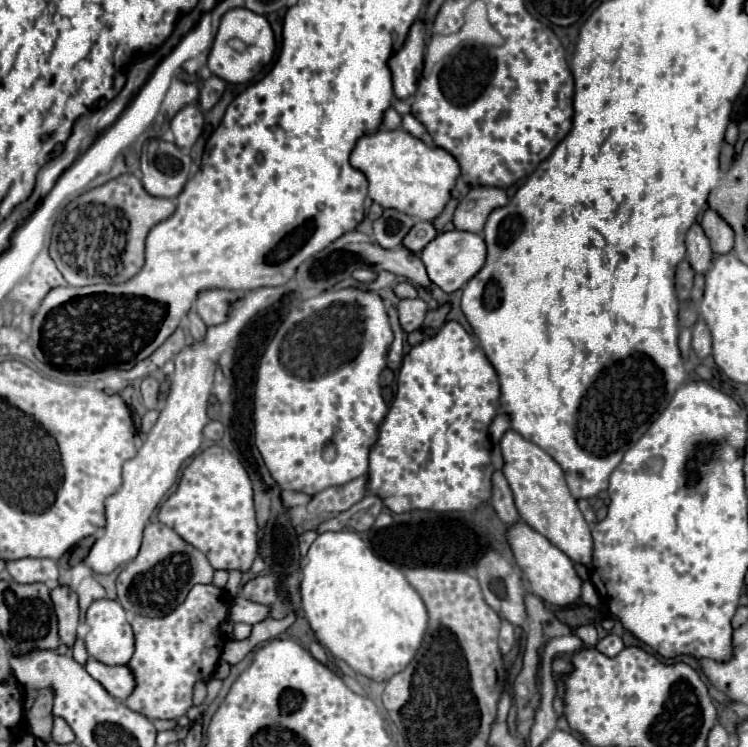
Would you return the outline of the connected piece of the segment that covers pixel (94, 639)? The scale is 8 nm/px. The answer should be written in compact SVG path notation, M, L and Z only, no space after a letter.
M99 599L87 609L87 653L105 665L127 665L133 657L133 629L125 609L111 599Z

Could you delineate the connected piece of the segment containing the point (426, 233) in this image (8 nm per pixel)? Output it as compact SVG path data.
M421 221L421 223L413 225L411 231L405 235L403 247L409 249L411 253L417 253L417 251L421 251L429 241L433 241L435 235L437 235L435 227L433 227L429 221Z

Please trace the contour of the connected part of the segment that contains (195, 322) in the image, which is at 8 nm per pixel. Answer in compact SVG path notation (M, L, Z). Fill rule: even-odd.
M191 311L191 313L189 313L189 321L191 321L189 329L191 329L191 335L193 335L193 339L195 339L195 341L201 341L201 339L205 339L207 325L201 321L201 317L199 317L195 311Z

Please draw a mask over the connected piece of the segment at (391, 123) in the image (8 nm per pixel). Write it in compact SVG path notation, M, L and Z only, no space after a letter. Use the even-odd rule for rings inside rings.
M389 107L389 109L385 111L385 115L383 115L381 127L383 127L383 129L399 129L399 127L401 127L401 115L399 115L393 107Z

